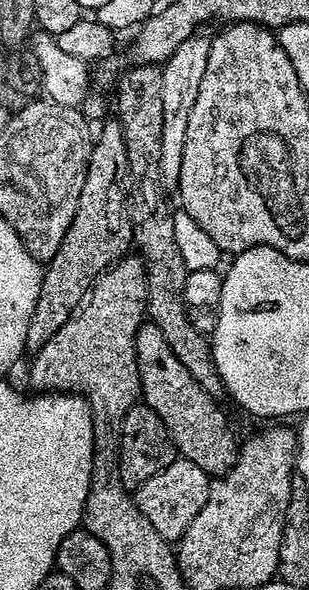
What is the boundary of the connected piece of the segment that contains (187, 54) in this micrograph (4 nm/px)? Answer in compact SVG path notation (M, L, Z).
M194 36L185 40L160 67L163 84L163 141L159 144L157 180L165 192L176 191L179 184L179 174L183 168L183 144L187 140L187 120L191 116L191 108L195 108L195 99L199 97L203 72L207 72L210 39L201 37Z

